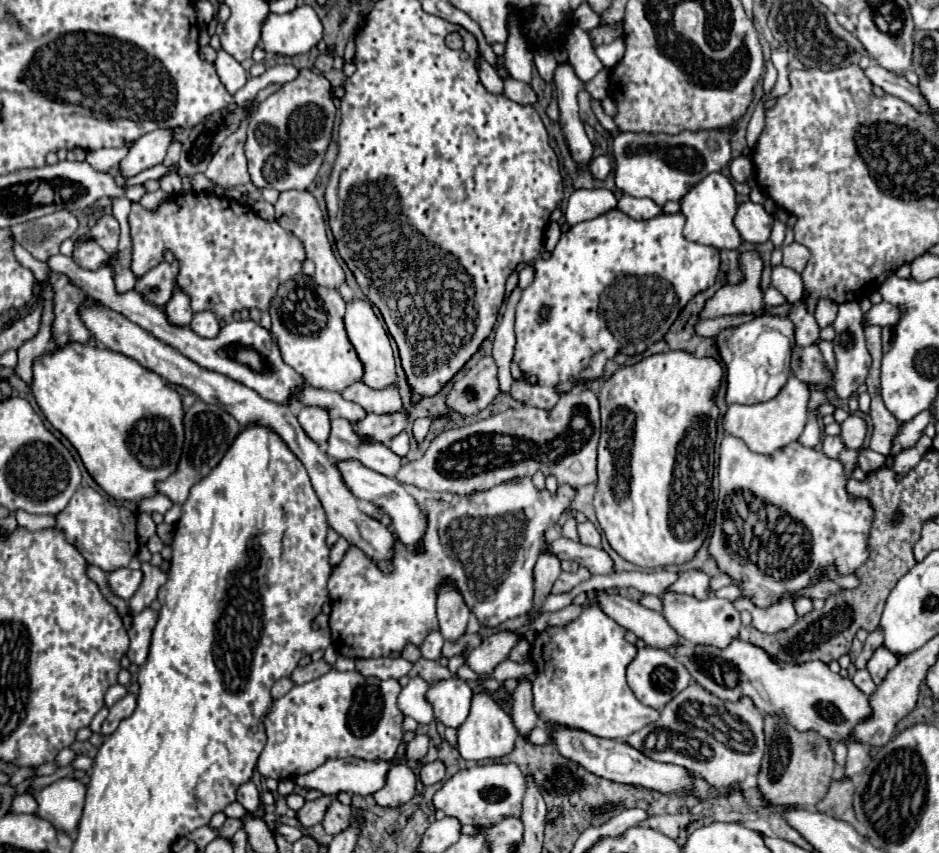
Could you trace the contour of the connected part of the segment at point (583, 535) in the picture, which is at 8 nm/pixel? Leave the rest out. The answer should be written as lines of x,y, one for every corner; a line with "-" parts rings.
592,522
578,524
578,534
580,534
580,542
582,542
582,544
600,548
600,532
596,530
596,526
594,526

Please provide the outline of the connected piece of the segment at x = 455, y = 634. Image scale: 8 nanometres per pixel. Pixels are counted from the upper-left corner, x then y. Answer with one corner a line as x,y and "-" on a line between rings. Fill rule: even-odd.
448,582
440,586
438,592
438,620
440,620
440,632
444,640
456,642
466,632
470,610
464,604
462,596
456,592
456,588

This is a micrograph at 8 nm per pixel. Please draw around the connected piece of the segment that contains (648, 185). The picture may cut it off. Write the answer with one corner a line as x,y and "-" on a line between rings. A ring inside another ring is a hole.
620,132
614,138
614,158
616,158
616,186
634,198
650,198
658,206
674,200
680,202
690,188
694,188
702,178
712,172
722,172
730,162
730,132
680,132
676,136
668,134
634,134
634,132

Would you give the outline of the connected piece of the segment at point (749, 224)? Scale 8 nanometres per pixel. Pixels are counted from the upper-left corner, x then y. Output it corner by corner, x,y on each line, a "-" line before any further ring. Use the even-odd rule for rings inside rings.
744,202
738,208
734,224
736,224
742,240
746,240
750,244
764,244
770,238
774,218
770,212
764,210
762,204

